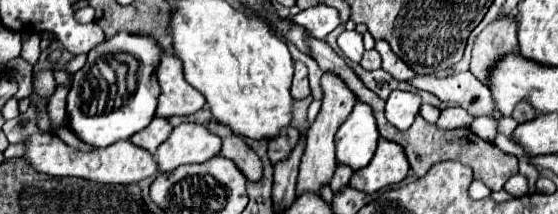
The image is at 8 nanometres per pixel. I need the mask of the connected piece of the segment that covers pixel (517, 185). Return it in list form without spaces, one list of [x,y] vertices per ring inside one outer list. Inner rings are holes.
[[[515,174],[507,184],[505,184],[505,190],[511,194],[511,196],[523,196],[529,192],[529,182],[527,178],[523,178],[521,174]]]

